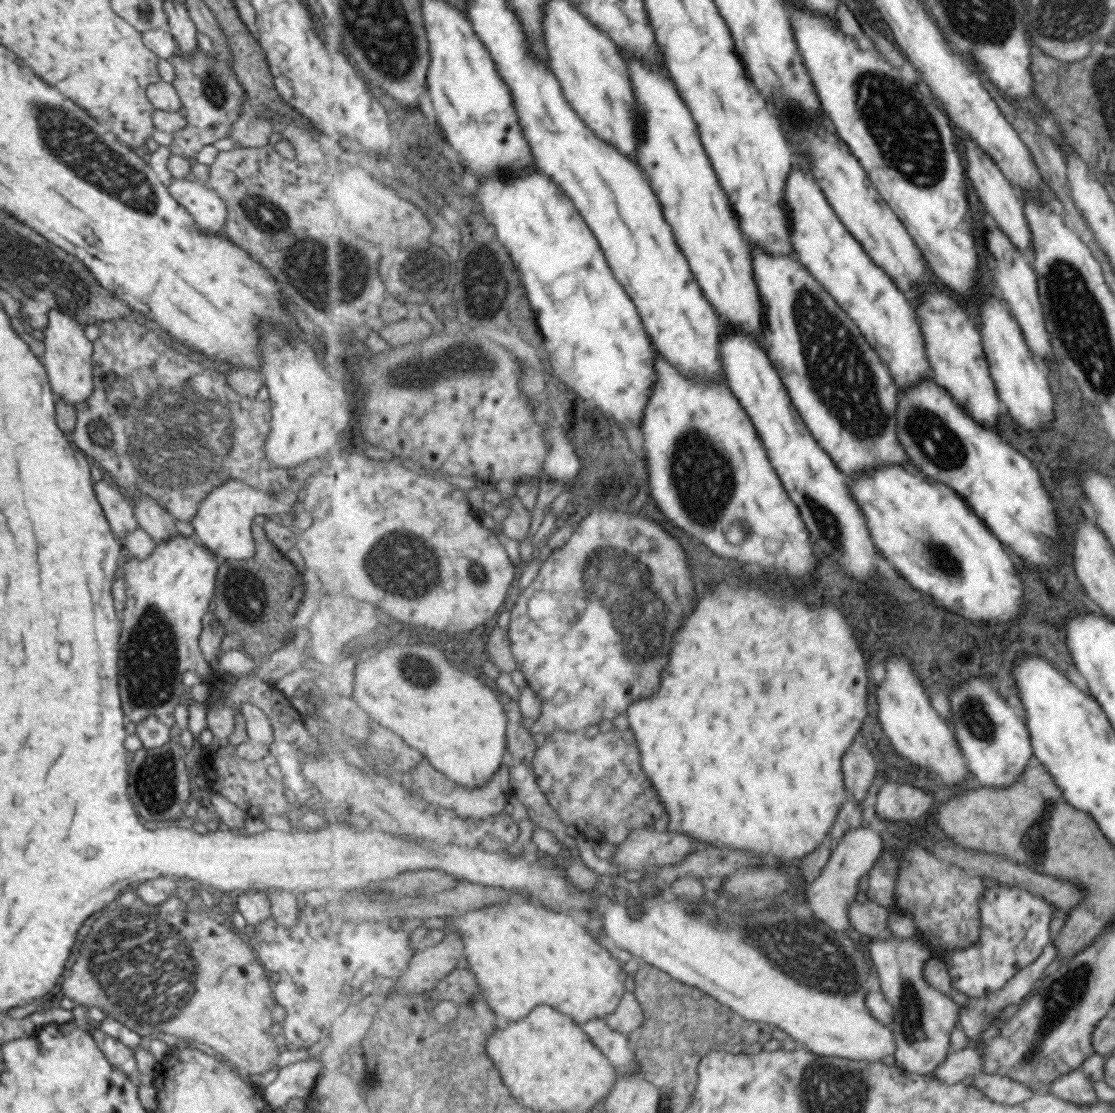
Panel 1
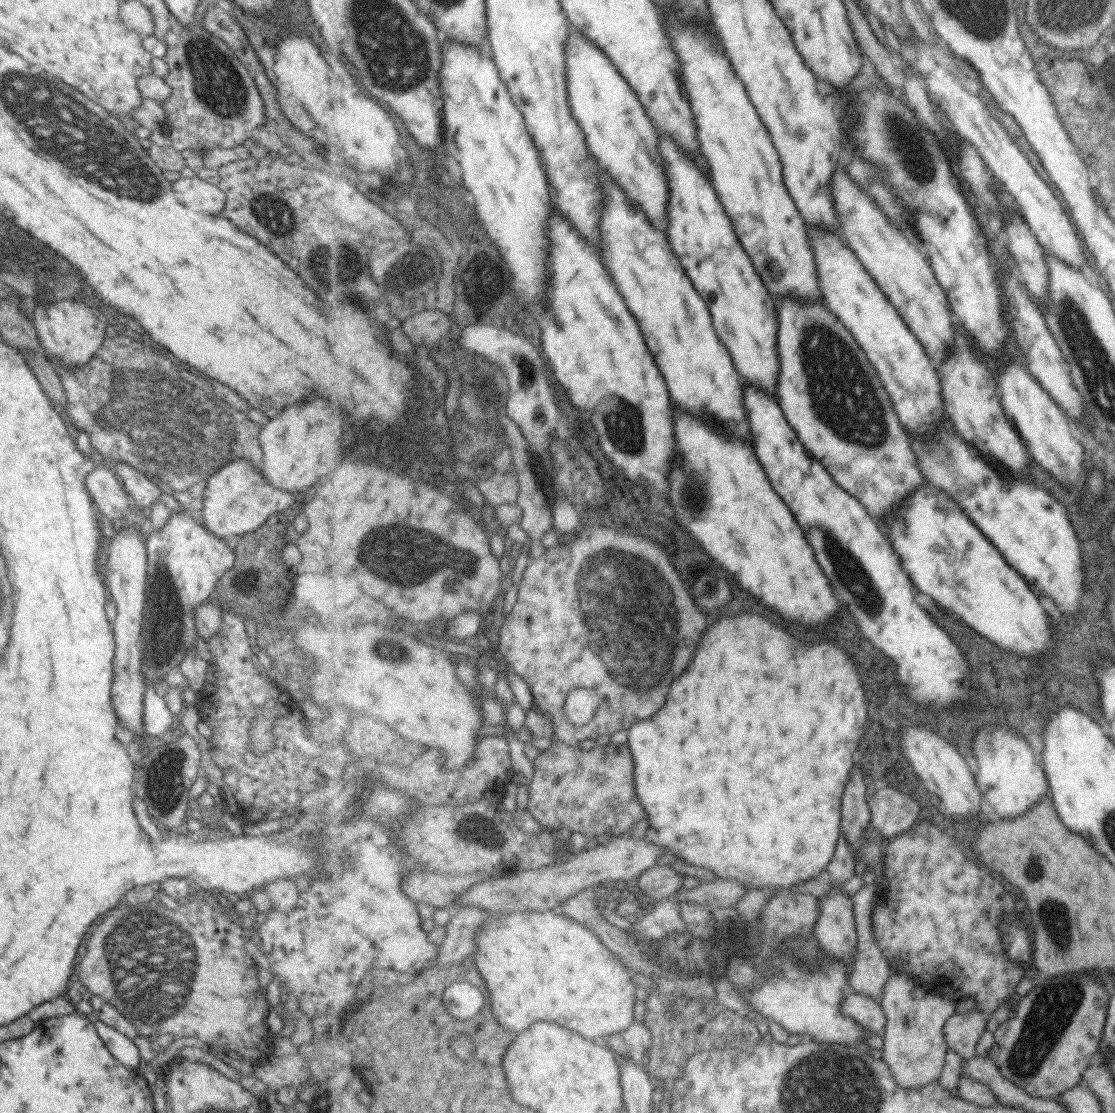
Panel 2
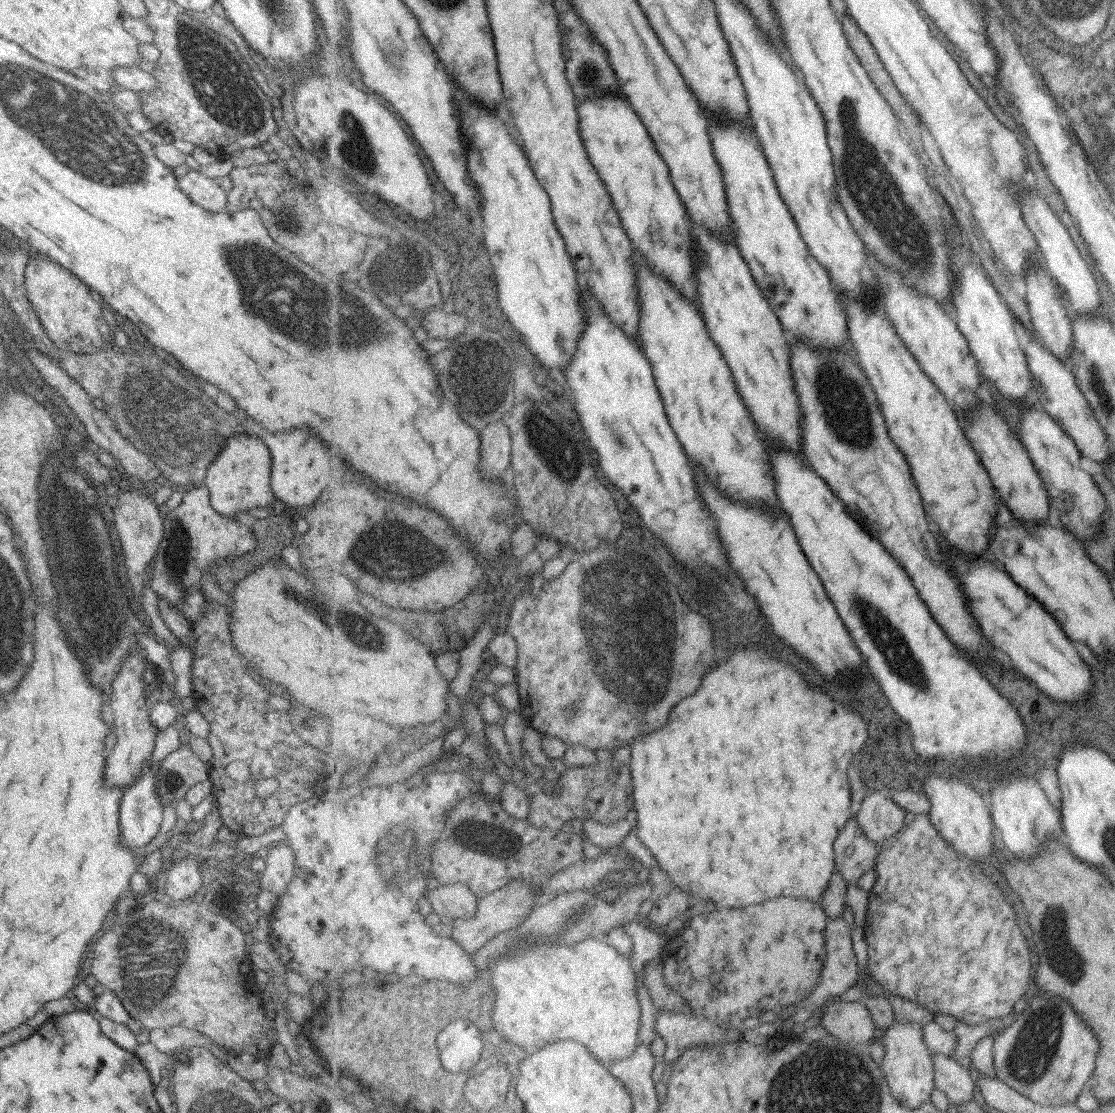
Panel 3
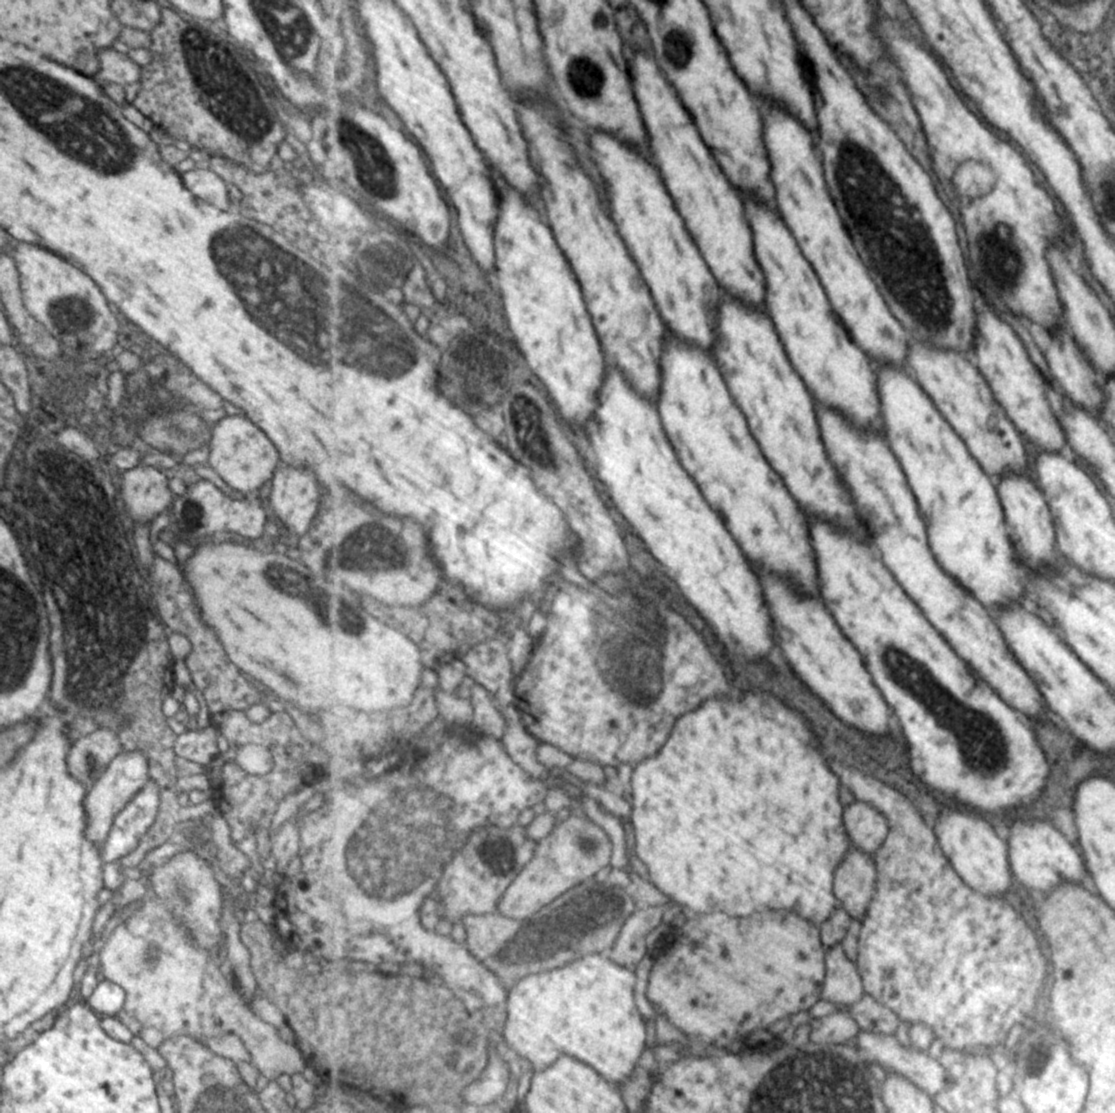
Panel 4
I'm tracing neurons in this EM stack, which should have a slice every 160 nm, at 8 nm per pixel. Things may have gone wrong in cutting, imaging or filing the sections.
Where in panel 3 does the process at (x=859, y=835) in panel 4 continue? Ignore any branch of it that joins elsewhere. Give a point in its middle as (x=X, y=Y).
(x=881, y=819)

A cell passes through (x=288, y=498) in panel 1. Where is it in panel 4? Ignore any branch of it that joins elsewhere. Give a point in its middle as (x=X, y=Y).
(x=243, y=456)

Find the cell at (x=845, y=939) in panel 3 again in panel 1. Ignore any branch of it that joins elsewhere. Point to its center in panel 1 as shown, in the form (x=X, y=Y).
(x=830, y=896)

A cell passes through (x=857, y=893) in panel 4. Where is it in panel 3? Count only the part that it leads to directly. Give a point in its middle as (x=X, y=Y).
(x=855, y=855)

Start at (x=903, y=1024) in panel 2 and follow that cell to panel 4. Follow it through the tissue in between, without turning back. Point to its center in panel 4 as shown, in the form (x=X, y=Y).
(x=914, y=1110)

